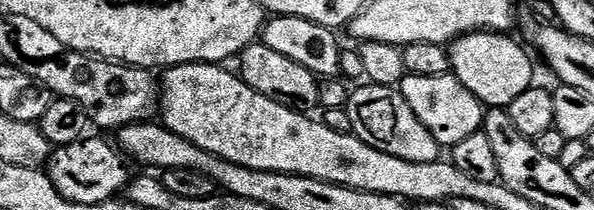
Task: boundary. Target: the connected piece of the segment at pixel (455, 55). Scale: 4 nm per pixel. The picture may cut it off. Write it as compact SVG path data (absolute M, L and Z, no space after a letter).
M482 31L458 37L448 46L452 76L457 77L482 106L508 107L534 84L533 61L525 54L524 47L511 38L503 33Z

